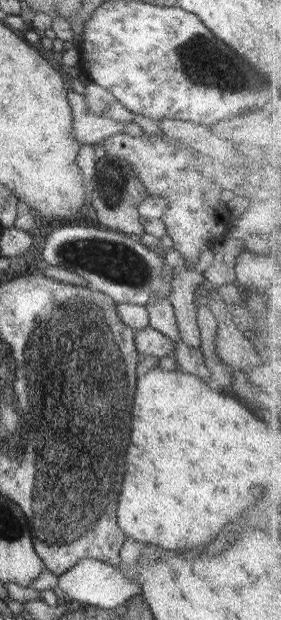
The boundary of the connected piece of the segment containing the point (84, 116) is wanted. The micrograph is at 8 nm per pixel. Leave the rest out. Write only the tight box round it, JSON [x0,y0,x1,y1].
[66,89,122,145]

